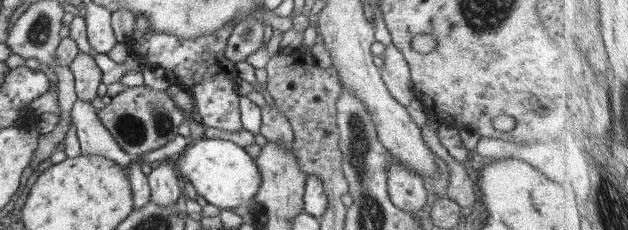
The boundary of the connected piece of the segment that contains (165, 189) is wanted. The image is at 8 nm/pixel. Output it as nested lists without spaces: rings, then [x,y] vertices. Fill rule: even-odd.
[[[163,162],[161,166],[152,169],[151,173],[147,175],[147,184],[149,184],[149,192],[151,192],[149,202],[155,202],[161,208],[177,204],[177,200],[181,196],[179,172],[169,162]]]

